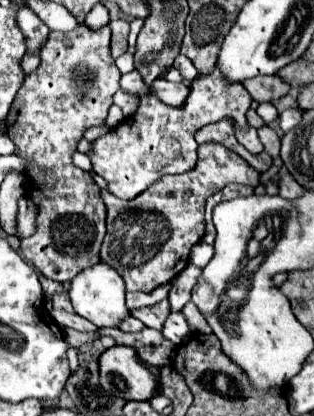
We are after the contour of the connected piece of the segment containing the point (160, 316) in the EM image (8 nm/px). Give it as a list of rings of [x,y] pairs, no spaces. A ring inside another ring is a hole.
[[[162,300],[154,306],[144,306],[144,308],[134,308],[132,310],[134,318],[142,320],[148,328],[154,328],[154,330],[162,330],[162,324],[168,318],[168,314],[170,314],[168,300]]]

